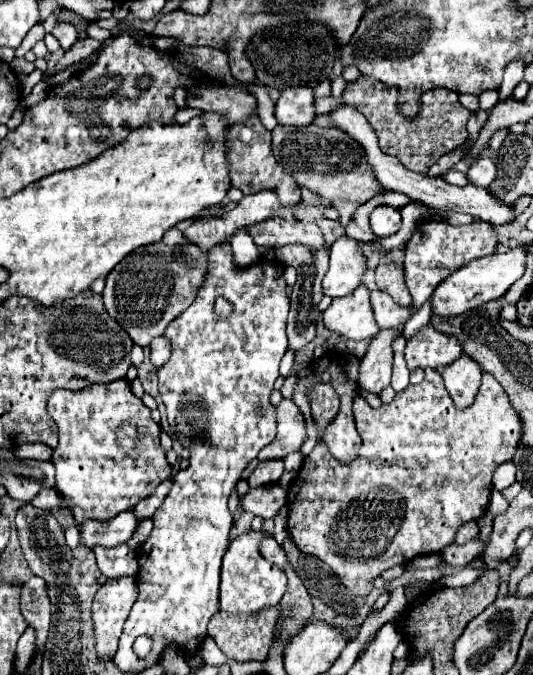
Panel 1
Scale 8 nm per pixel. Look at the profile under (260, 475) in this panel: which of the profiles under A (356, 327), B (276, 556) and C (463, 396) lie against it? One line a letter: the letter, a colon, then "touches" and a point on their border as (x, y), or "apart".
A: apart
B: apart
C: apart

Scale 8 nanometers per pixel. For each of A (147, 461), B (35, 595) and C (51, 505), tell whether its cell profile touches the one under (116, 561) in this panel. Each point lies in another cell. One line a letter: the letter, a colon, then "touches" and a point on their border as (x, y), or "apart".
A: apart
B: apart
C: apart

